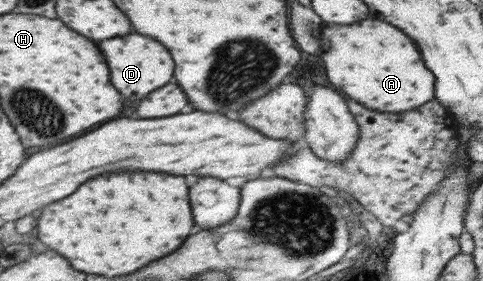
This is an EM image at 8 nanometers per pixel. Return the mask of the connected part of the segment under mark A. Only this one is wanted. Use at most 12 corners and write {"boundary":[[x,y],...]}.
{"boundary":[[379,20],[321,24],[321,61],[367,110],[433,98],[413,42]]}

